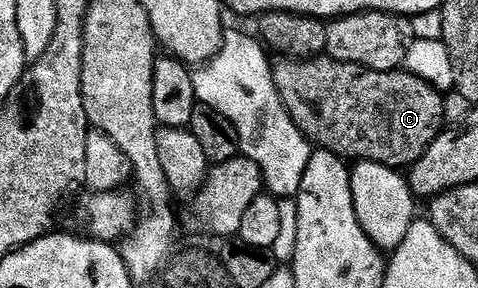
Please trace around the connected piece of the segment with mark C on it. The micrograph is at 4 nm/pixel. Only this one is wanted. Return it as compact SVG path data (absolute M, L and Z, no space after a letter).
M327 56L297 60L277 57L272 62L274 84L286 112L313 147L339 154L345 160L377 162L393 168L410 168L428 145L445 129L445 95L426 80L407 70L365 70L358 64L339 62Z

